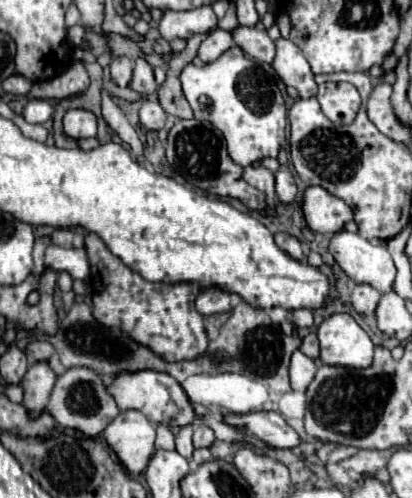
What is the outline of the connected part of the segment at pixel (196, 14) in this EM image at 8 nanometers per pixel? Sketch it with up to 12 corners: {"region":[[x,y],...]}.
{"region":[[211,6],[167,10],[159,22],[171,42],[217,30]]}

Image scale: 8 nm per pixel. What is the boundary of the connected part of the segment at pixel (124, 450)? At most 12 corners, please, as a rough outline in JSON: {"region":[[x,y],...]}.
{"region":[[121,412],[103,432],[137,478],[155,454],[155,426]]}

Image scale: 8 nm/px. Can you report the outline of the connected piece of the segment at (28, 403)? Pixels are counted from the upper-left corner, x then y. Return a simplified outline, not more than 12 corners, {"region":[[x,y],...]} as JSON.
{"region":[[33,364],[21,380],[23,406],[31,416],[47,410],[55,374]]}

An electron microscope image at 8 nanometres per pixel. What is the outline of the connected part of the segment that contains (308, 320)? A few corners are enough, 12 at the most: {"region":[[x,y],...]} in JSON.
{"region":[[299,308],[291,312],[291,322],[299,328],[313,326],[313,310]]}

